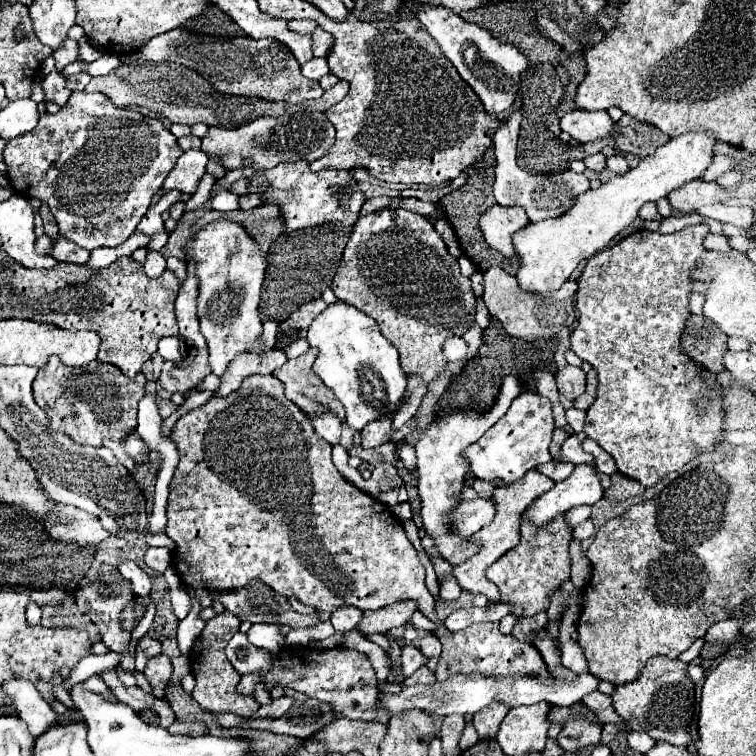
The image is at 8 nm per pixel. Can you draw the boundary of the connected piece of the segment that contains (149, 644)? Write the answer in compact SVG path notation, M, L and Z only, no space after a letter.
M141 637L139 639L139 643L137 643L143 651L145 651L145 655L147 657L155 657L155 655L159 655L161 653L161 641L159 639L151 639L151 637Z

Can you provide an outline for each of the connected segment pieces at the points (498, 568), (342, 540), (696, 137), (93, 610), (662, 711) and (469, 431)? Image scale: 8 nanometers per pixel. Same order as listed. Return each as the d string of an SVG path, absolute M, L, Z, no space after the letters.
M565 517L555 519L555 523L551 523L551 527L543 527L543 531L535 531L531 523L521 523L519 545L507 551L507 555L503 555L487 569L487 577L499 587L501 601L521 607L523 615L537 615L547 611L551 595L561 587L561 583L569 581L569 541L571 533L567 529Z
M253 375L251 379L243 381L243 387L239 391L231 393L229 397L211 397L205 405L201 405L201 407L189 411L187 415L183 415L175 423L171 435L173 435L173 441L177 443L179 453L181 453L181 461L179 461L179 467L175 469L173 479L171 479L173 493L169 495L169 505L167 505L167 517L169 517L167 535L177 545L175 547L175 553L173 553L173 565L179 571L181 581L187 587L191 587L191 589L205 589L205 591L225 591L225 589L243 587L251 579L261 579L263 583L267 583L279 595L297 597L301 603L311 605L311 607L315 607L319 611L329 611L329 613L333 609L343 607L343 605L353 605L353 607L357 607L361 611L367 611L367 609L375 611L375 609L381 609L381 607L391 605L391 603L397 603L397 601L413 599L417 603L417 609L429 621L433 621L437 625L437 629L433 633L439 637L439 641L443 645L443 653L439 655L439 663L437 663L437 669L435 669L437 679L447 679L447 677L457 675L457 673L467 673L469 675L469 673L477 673L477 671L479 673L485 673L485 675L495 675L495 677L535 673L543 681L549 679L547 665L543 663L543 657L539 655L539 651L533 645L515 639L513 635L503 635L499 631L499 625L497 623L473 623L471 627L453 633L453 631L449 631L445 627L445 623L441 619L437 619L435 599L433 599L433 595L429 593L429 589L425 585L425 569L423 569L423 565L417 559L415 547L409 543L409 539L405 535L403 523L397 521L395 515L383 503L371 499L371 495L359 491L355 485L351 485L347 479L343 479L343 475L339 475L339 471L331 463L331 445L315 433L315 429L311 427L309 417L299 407L295 407L295 403L291 403L285 397L283 383L277 377L273 377L273 375Z
M689 131L685 135L673 137L653 155L641 159L635 169L613 177L599 189L589 189L583 193L559 219L529 223L523 227L523 231L517 231L513 235L513 245L521 257L521 267L517 271L519 285L535 293L561 289L561 285L583 259L591 259L597 251L603 251L617 233L633 223L645 203L655 203L667 197L671 191L683 187L687 181L699 179L711 165L717 143L719 139L715 139L715 135L709 131Z
M103 563L101 569L99 569L99 575L95 581L91 581L89 585L85 585L83 589L77 591L77 607L81 613L85 613L87 617L91 617L91 621L99 627L101 635L103 635L103 643L111 649L111 651L121 651L123 653L123 659L121 659L121 665L127 669L127 671L133 671L133 657L127 653L127 647L129 647L129 639L131 639L131 633L123 629L123 609L135 599L135 593L131 589L131 583L127 579L123 579L123 575L119 573L119 569Z
M655 655L651 661L647 661L639 679L619 685L611 697L615 711L629 723L633 731L645 731L653 739L671 745L693 743L691 723L695 713L695 691L693 681L687 675L687 663L667 659L665 655Z
M515 375L503 379L499 389L499 399L495 401L495 407L487 411L487 415L471 415L471 411L457 411L457 413L445 413L443 417L435 419L431 427L421 435L419 443L415 445L417 451L417 475L419 475L419 497L421 497L421 519L425 533L433 539L435 549L439 555L449 561L451 565L463 563L463 559L471 557L475 551L479 551L479 543L473 543L471 537L461 537L459 533L451 531L451 513L461 503L461 489L465 485L465 475L469 471L469 461L465 457L465 449L473 445L491 425L495 425L511 405L511 401L521 393L519 381Z

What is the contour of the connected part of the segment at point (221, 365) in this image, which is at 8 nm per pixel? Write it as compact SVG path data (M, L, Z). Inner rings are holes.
M215 221L187 241L185 253L197 263L199 297L197 315L201 333L209 345L209 365L215 375L223 375L227 363L245 351L263 353L259 347L261 321L257 313L259 293L265 279L265 263L259 245L239 223Z

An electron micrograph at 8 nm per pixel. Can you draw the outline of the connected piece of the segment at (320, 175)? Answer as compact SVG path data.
M295 161L295 163L279 163L273 169L255 171L251 181L267 181L269 187L257 191L263 205L275 205L283 217L285 233L307 229L307 227L321 227L321 225L335 225L341 223L347 229L353 229L361 205L365 203L365 193L361 191L357 179L347 169L331 169L325 167L321 171L311 171L309 161Z

